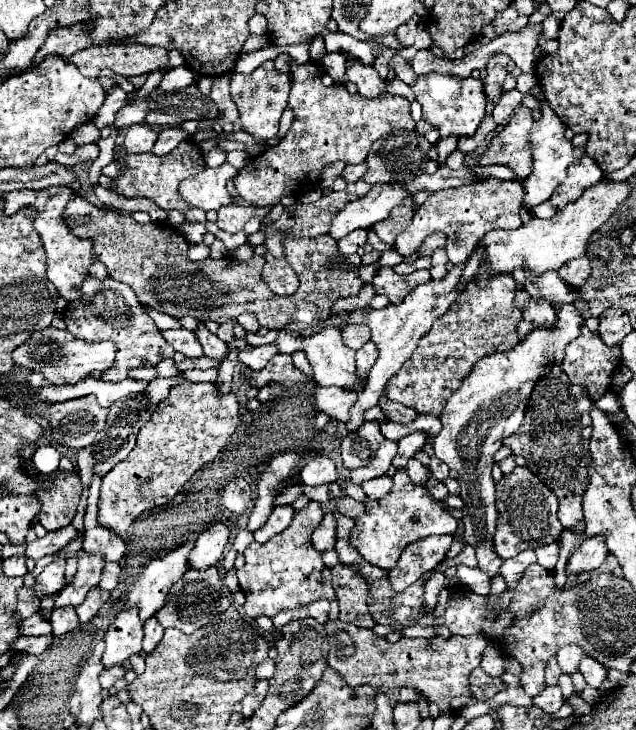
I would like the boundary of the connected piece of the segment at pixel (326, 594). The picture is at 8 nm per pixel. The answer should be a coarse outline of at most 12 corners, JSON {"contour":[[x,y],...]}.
{"contour":[[310,501],[290,527],[244,551],[250,617],[334,599],[310,535]]}

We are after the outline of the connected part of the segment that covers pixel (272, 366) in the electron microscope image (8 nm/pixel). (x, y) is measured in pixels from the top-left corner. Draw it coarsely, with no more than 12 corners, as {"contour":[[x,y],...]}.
{"contour":[[274,355],[264,369],[252,371],[248,383],[286,389],[308,383],[294,367],[292,355]]}

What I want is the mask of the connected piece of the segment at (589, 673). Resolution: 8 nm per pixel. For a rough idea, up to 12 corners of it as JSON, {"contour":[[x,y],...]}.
{"contour":[[592,657],[580,661],[578,671],[590,687],[600,687],[608,669]]}

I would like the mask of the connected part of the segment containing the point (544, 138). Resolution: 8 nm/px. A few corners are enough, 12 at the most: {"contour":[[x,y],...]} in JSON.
{"contour":[[544,99],[530,131],[532,173],[522,183],[522,207],[550,199],[570,163],[586,155],[564,137],[564,123]]}

